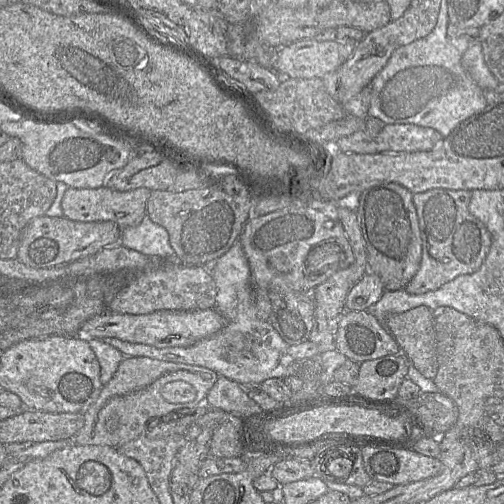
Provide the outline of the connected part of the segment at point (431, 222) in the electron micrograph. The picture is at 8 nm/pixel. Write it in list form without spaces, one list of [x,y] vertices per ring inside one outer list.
[[[435,188],[412,196],[422,239],[419,270],[404,287],[412,295],[435,291],[457,276],[473,274],[482,266],[491,245],[486,226],[468,209],[472,190]]]

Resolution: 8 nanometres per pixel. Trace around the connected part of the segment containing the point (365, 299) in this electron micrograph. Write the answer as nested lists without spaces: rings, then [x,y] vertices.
[[[367,272],[348,292],[344,309],[349,311],[367,310],[380,300],[385,288],[380,278]]]

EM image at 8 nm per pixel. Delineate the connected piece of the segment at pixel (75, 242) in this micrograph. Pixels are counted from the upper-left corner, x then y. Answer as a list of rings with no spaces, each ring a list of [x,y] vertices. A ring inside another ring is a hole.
[[[35,217],[23,228],[16,259],[33,268],[49,268],[68,264],[92,255],[101,249],[117,245],[121,236],[118,225],[112,221],[78,222],[65,217]]]

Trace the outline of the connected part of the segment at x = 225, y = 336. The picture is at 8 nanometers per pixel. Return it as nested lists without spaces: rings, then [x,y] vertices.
[[[239,240],[207,268],[210,269],[217,287],[214,308],[225,319],[224,327],[218,332],[188,347],[157,348],[118,338],[102,338],[102,340],[119,350],[124,357],[148,357],[205,367],[216,372],[218,376],[237,382],[245,389],[259,386],[270,378],[300,377],[302,360],[296,360],[290,356],[287,352],[289,345],[268,321],[259,319],[255,314],[255,288],[252,284],[250,267]]]

